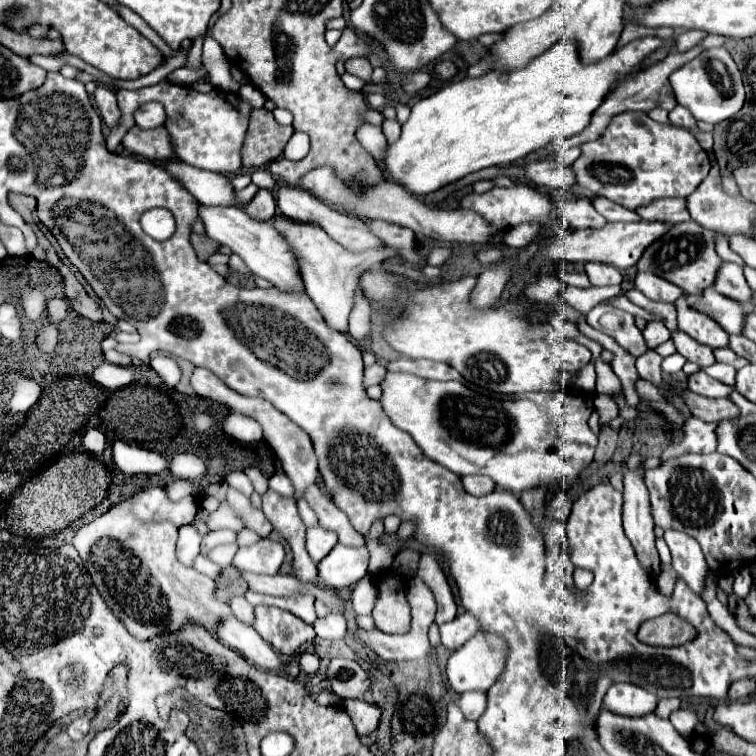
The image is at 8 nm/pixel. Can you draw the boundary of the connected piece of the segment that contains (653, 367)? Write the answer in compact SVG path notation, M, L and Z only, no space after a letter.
M647 350L645 354L641 354L637 358L637 372L641 378L647 378L651 382L655 382L657 386L661 386L661 356L655 350Z

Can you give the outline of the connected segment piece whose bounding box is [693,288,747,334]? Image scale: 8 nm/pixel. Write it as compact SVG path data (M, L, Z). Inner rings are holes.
M705 288L693 302L693 308L711 316L711 320L715 320L727 334L743 334L747 308L741 302L731 300L713 288Z

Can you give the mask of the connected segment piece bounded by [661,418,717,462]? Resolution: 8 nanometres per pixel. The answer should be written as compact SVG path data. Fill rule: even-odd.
M689 418L683 426L681 440L675 446L669 446L663 452L661 460L667 462L667 460L679 458L683 454L691 454L691 452L699 452L699 454L715 452L715 448L717 448L715 446L717 444L715 428L717 428L717 424L709 424L709 422L703 422L699 418Z

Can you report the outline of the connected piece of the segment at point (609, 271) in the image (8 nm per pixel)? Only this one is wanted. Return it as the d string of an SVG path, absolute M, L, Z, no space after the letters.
M585 264L585 272L591 280L593 286L609 286L609 284L621 284L623 276L619 274L617 268L607 266L607 264Z

